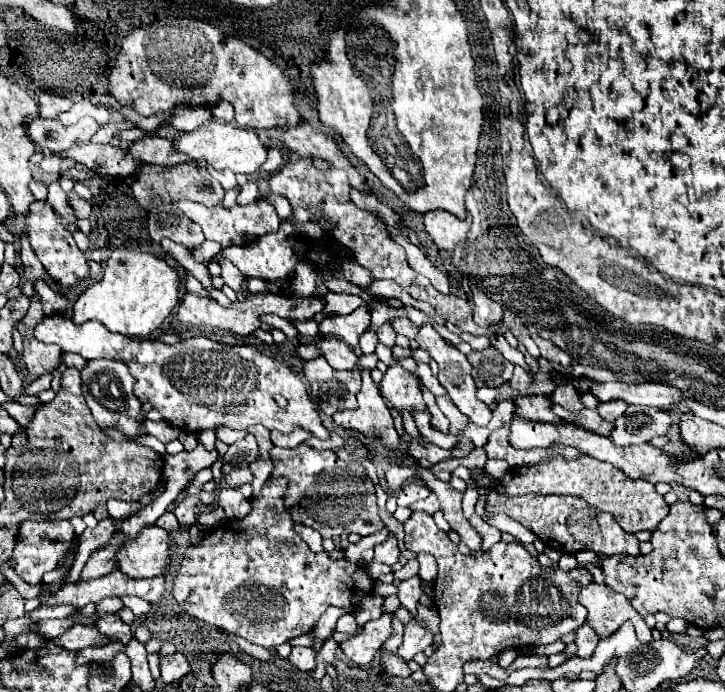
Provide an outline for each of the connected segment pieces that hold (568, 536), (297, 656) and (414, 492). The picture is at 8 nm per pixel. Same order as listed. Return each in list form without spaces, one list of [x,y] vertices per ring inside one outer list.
[[[491,492],[485,504],[487,516],[507,514],[513,520],[521,522],[529,528],[537,538],[543,540],[545,546],[559,550],[559,552],[581,552],[593,550],[597,556],[613,556],[613,554],[627,554],[639,556],[639,540],[635,534],[627,534],[607,512],[587,504],[577,496],[525,494],[525,496],[505,496]]]
[[[295,646],[289,654],[289,662],[301,670],[301,672],[313,672],[315,666],[317,666],[317,660],[315,660],[315,650],[313,648],[303,648],[303,646]]]
[[[407,484],[397,494],[397,506],[411,506],[413,502],[427,498],[429,492],[431,490],[427,486],[423,486],[423,484]]]

